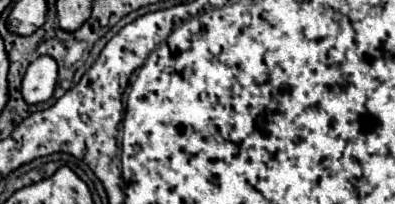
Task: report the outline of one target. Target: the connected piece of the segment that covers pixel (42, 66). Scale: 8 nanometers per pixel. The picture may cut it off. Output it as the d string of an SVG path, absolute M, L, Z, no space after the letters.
M43 55L35 59L23 77L21 95L29 105L43 103L53 95L57 83L57 63L53 57Z

